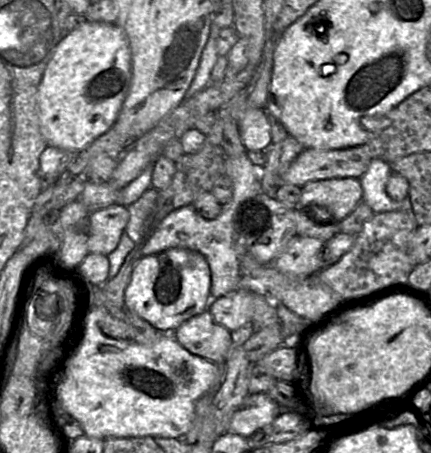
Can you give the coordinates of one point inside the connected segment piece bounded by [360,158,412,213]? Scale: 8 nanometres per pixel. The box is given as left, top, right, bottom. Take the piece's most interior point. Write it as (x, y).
(374, 181)

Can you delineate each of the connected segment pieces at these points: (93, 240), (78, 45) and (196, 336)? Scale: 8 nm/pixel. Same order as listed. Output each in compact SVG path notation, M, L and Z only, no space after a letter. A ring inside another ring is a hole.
M119 204L91 212L89 217L89 253L106 256L111 254L117 248L128 221L127 207Z
M89 21L72 31L63 32L62 39L57 44L51 58L49 59L37 91L37 110L40 120L41 131L48 146L54 146L67 151L81 151L89 146L95 139L107 132L115 123L122 108L123 102L129 90L131 82L131 53L129 43L124 31L113 22Z
M207 310L183 322L173 333L190 353L222 365L234 343L233 334L220 325Z

